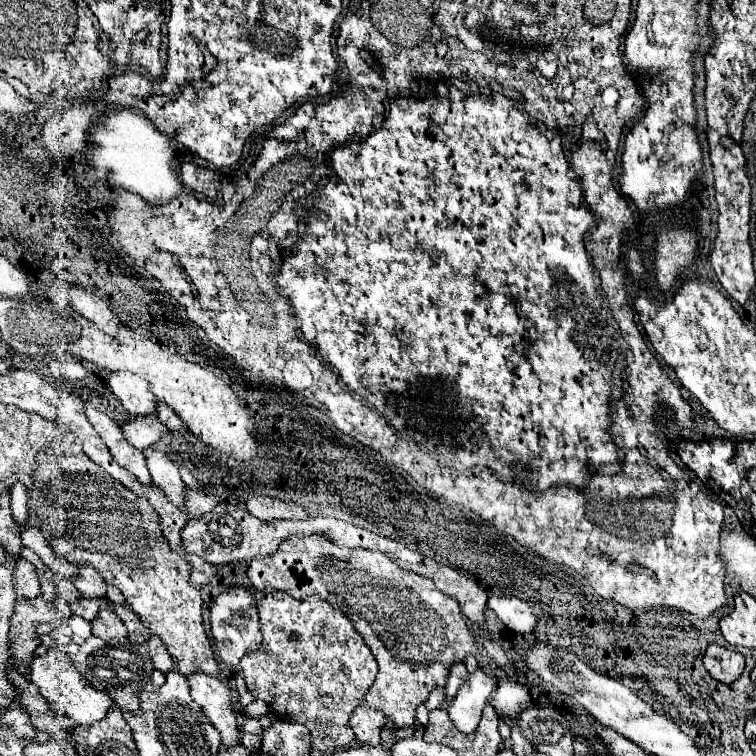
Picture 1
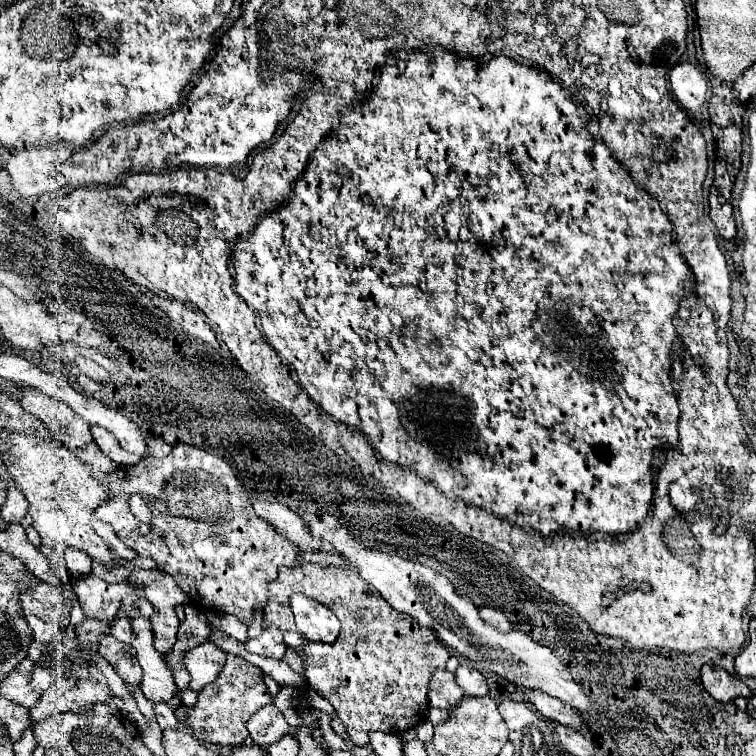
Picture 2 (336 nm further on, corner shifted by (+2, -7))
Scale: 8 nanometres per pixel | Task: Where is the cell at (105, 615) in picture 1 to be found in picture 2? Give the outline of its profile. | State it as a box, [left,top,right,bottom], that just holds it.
[99,636,143,696]

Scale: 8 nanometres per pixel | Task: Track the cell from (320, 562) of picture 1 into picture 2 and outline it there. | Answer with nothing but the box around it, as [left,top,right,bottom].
[265,562,449,746]

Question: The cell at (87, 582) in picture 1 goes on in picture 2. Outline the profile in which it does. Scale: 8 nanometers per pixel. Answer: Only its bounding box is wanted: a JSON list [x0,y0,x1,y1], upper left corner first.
[111,618,133,644]

